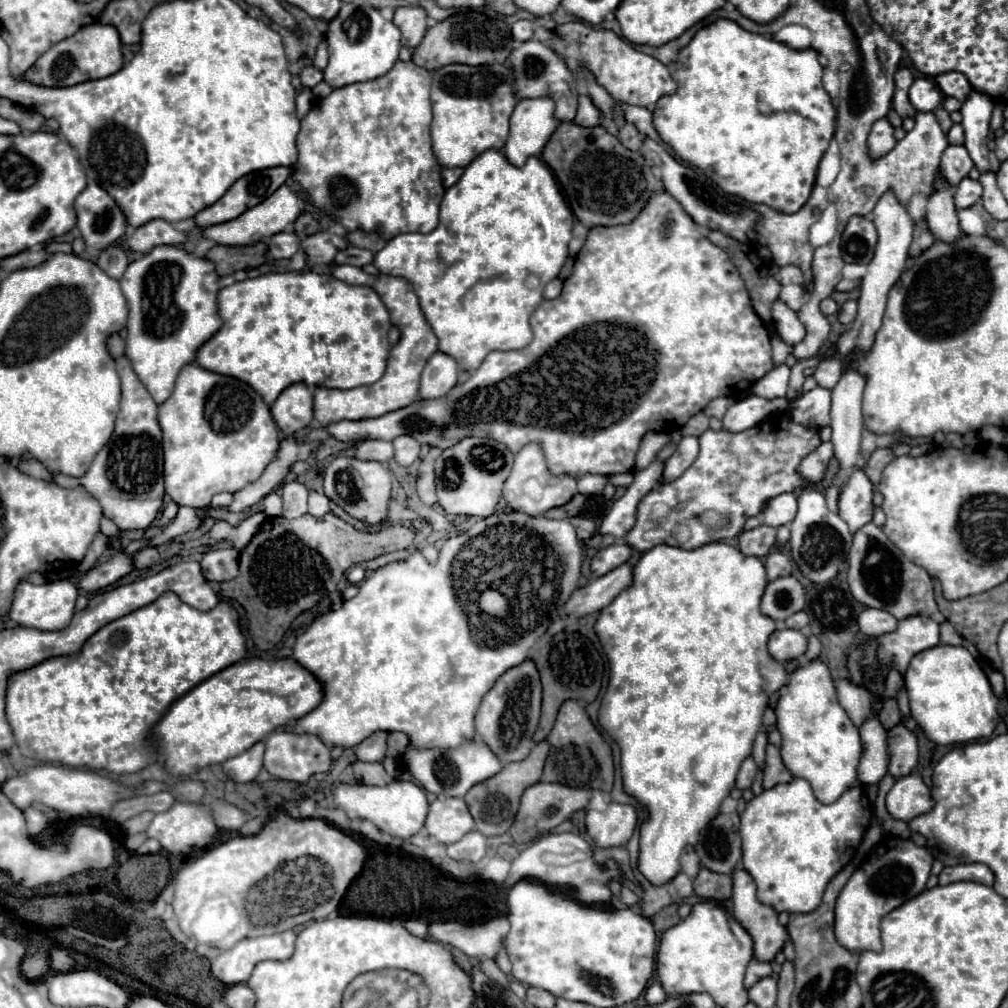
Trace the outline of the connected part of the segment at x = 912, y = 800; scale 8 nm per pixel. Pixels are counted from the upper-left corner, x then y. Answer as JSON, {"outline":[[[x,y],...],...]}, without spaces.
{"outline":[[[917,773],[897,779],[887,793],[887,811],[901,821],[911,821],[917,815],[925,815],[933,809],[933,805],[935,801],[931,789]]]}

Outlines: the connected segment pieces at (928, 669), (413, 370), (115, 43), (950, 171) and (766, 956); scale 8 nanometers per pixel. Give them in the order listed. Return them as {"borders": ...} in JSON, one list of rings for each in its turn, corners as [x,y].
{"borders":[[[[935,645],[917,653],[905,671],[905,689],[911,717],[937,745],[987,739],[997,727],[999,701],[993,695],[983,669],[965,647]]],[[[351,265],[333,267],[331,273],[333,273],[333,277],[337,277],[349,285],[373,287],[379,293],[379,297],[383,299],[383,303],[387,305],[387,309],[393,317],[393,323],[399,327],[401,341],[391,349],[387,371],[375,385],[369,385],[369,387],[363,385],[363,387],[355,387],[355,389],[347,389],[347,391],[317,387],[315,389],[315,405],[313,405],[315,419],[319,421],[319,425],[329,427],[343,419],[361,421],[361,419],[369,419],[369,417],[381,417],[385,413],[391,413],[391,411],[411,405],[419,393],[421,371],[423,371],[427,359],[437,351],[437,337],[431,331],[429,323],[425,321],[425,315],[421,313],[421,307],[419,307],[417,295],[413,293],[413,287],[409,285],[409,281],[405,281],[401,277],[391,277],[391,275],[371,277],[371,275],[363,273],[359,267],[351,267]]],[[[93,23],[81,27],[73,37],[59,41],[47,53],[43,53],[35,65],[23,75],[27,81],[45,87],[69,87],[91,79],[101,79],[117,73],[123,67],[123,53],[121,53],[121,37],[113,25]]],[[[949,145],[945,149],[945,153],[941,157],[941,173],[951,187],[957,187],[961,183],[961,179],[965,179],[969,175],[971,167],[973,167],[973,161],[965,147]]],[[[737,867],[733,873],[733,917],[749,931],[749,935],[753,937],[753,947],[755,947],[755,957],[761,961],[773,961],[775,955],[781,951],[781,947],[785,945],[785,941],[789,939],[787,929],[779,923],[779,917],[775,913],[775,909],[771,905],[765,905],[757,899],[757,889],[755,889],[755,881],[753,877],[749,877],[749,871],[745,871],[743,867]]]]}

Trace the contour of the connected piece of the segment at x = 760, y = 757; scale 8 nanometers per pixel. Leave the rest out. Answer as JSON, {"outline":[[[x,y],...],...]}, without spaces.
{"outline":[[[759,731],[755,737],[755,745],[753,745],[753,759],[759,765],[759,769],[763,769],[765,765],[765,747],[767,747],[767,735],[765,731]]]}

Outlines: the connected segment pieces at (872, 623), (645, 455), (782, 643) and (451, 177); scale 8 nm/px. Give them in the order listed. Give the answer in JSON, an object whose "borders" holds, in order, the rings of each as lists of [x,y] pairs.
{"borders":[[[[865,609],[859,619],[859,629],[863,635],[883,635],[897,627],[897,619],[891,613],[885,613],[885,609]]],[[[647,433],[641,441],[641,447],[639,447],[639,453],[635,459],[635,471],[645,469],[655,459],[657,451],[667,443],[667,439],[669,439],[667,433]]],[[[777,629],[769,637],[769,653],[773,659],[785,663],[801,657],[807,651],[807,637],[803,631],[795,629]]],[[[453,167],[453,169],[443,169],[443,171],[441,171],[441,175],[443,175],[443,187],[445,187],[445,189],[453,187],[453,185],[455,185],[455,183],[459,181],[461,173],[463,173],[463,169],[461,169],[461,167]]]]}

